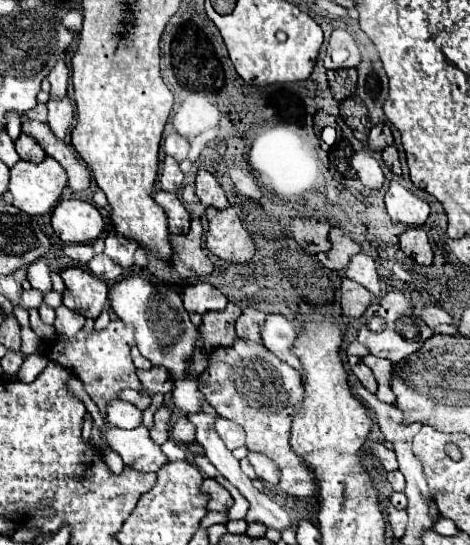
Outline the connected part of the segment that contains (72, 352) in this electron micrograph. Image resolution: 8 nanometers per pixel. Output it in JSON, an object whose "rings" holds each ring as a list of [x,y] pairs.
{"rings":[[[115,313],[111,315],[111,323],[101,331],[87,333],[85,329],[81,329],[73,337],[63,337],[63,335],[55,333],[53,337],[41,339],[39,347],[41,347],[41,353],[49,361],[69,369],[79,379],[83,379],[87,395],[93,399],[93,403],[97,405],[97,409],[103,417],[105,417],[107,403],[111,399],[117,399],[123,389],[135,389],[135,391],[143,389],[141,381],[135,375],[135,365],[129,355],[129,351],[133,347],[133,329],[131,329],[131,325],[123,323]]]}

